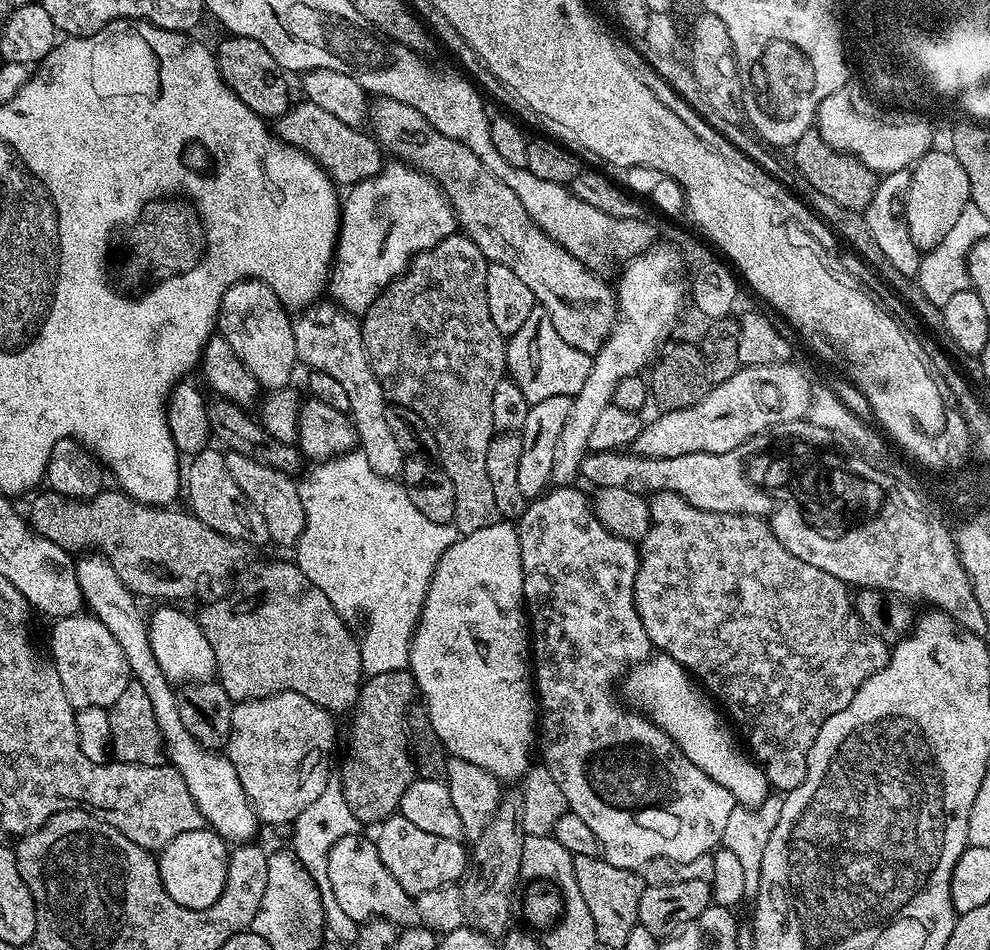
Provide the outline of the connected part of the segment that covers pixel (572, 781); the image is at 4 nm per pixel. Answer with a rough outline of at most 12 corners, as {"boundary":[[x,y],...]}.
{"boundary":[[556,486],[518,521],[538,756],[603,859],[694,862],[738,805],[612,697],[640,554]]}

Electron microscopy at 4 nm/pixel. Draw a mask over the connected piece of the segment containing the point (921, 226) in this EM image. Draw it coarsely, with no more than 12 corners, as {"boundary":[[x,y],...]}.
{"boundary":[[950,150],[915,163],[904,217],[925,254],[971,201]]}

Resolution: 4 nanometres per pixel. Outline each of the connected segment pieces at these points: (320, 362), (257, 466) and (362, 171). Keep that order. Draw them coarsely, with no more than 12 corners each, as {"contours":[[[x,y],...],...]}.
{"contours":[[[335,303],[295,317],[297,361],[350,398],[356,439],[380,476],[398,446],[360,320]],[[234,452],[226,470],[262,514],[274,545],[304,529],[297,481]],[[304,100],[275,135],[346,188],[383,171],[373,135]]]}

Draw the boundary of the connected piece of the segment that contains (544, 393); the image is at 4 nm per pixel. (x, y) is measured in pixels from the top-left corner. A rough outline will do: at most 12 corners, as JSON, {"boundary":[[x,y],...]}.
{"boundary":[[539,306],[506,340],[529,405],[576,396],[590,375]]}

